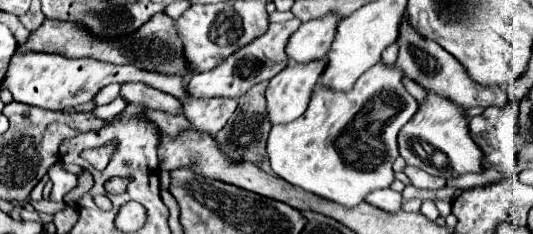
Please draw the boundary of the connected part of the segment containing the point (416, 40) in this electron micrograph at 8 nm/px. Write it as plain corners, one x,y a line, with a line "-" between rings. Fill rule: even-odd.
407,21
401,27
401,35
399,35
399,59
397,65
399,69
413,81
417,81
421,87
427,87
433,93
441,93
441,97
453,101
455,105
469,109
469,107
505,107
507,103
507,93
501,87
483,87
475,81
471,81
471,77
467,75
467,71
463,69
463,65
459,65
459,61
455,61
455,57
451,57
449,53
445,53
445,49
433,41
423,39
421,35
413,33
411,27
407,25

